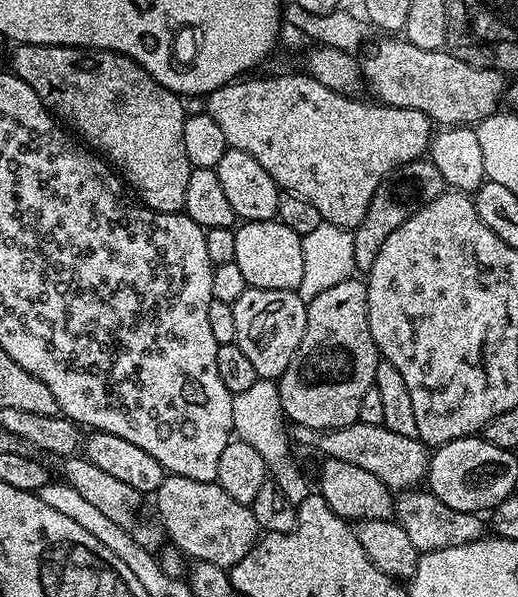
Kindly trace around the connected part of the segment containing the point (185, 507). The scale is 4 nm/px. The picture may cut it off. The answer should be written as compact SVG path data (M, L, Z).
M165 475L162 486L154 493L158 523L165 537L181 548L193 561L214 562L214 566L234 567L255 546L262 529L251 507L237 502L215 482L194 482L194 478Z

